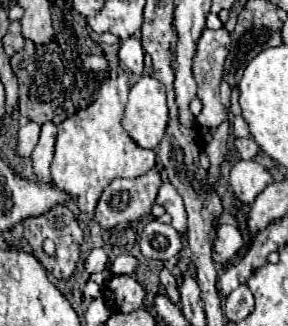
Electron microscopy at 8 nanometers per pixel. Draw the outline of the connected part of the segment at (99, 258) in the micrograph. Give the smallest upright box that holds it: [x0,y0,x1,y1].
[85,248,107,274]

